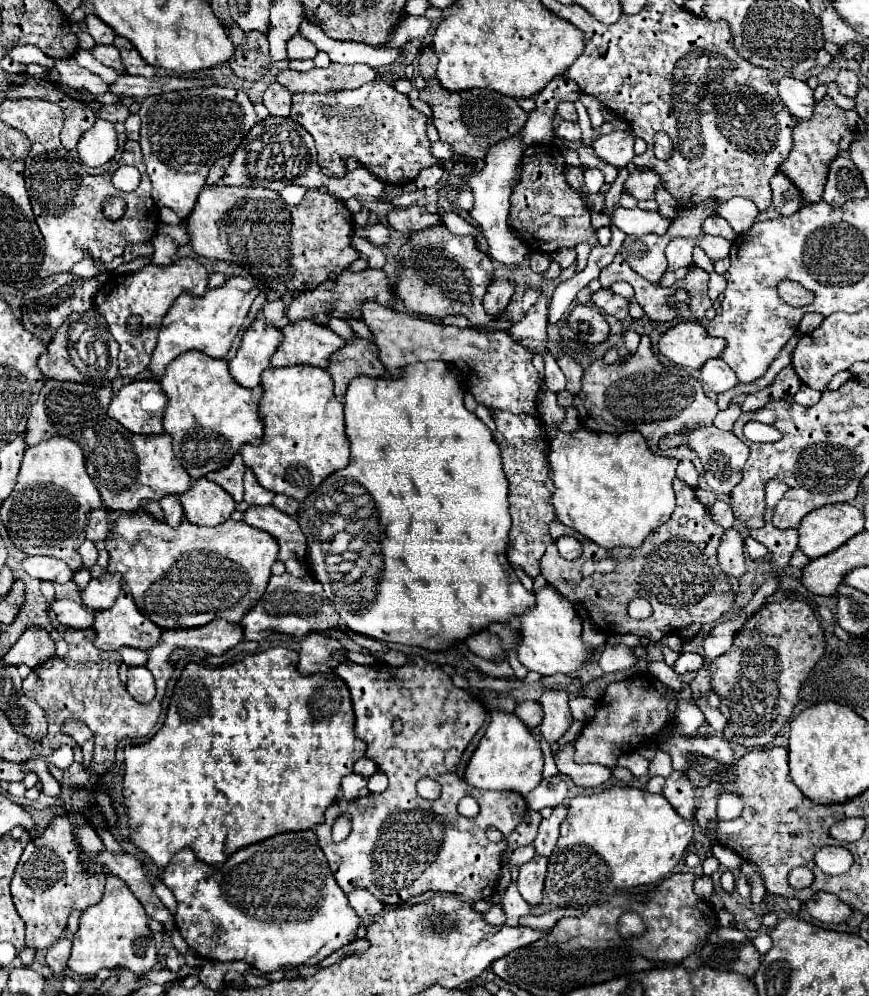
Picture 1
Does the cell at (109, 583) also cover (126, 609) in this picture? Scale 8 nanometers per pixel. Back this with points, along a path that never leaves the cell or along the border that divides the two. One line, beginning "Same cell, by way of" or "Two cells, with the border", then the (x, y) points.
Two cells, with the border (94, 611), (110, 609), (114, 605), (116, 598), (120, 595), (120, 592), (122, 591), (124, 584)

